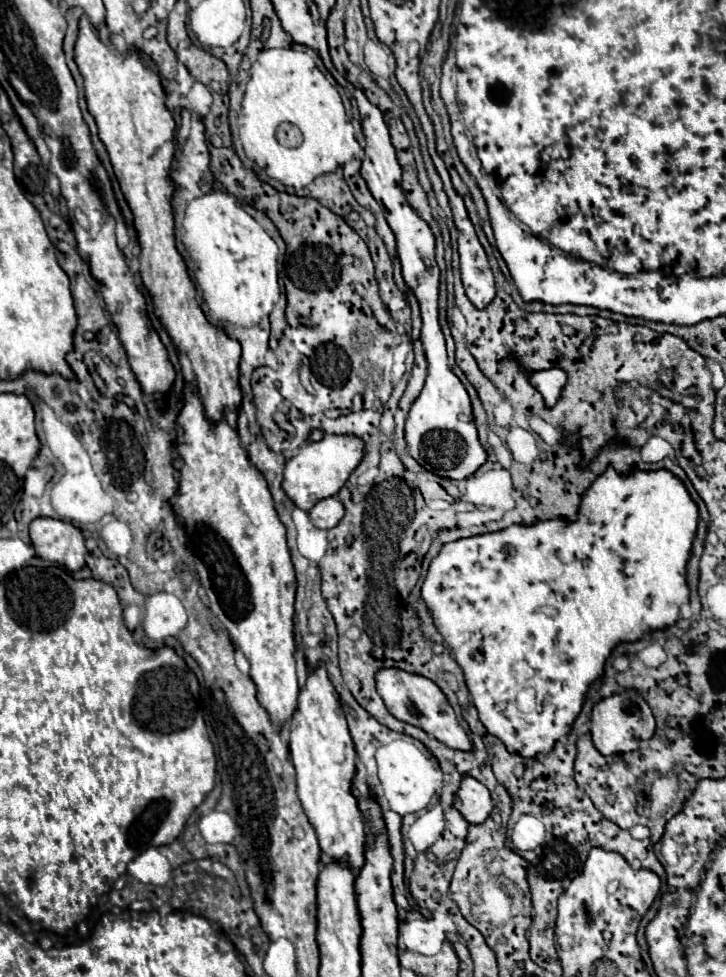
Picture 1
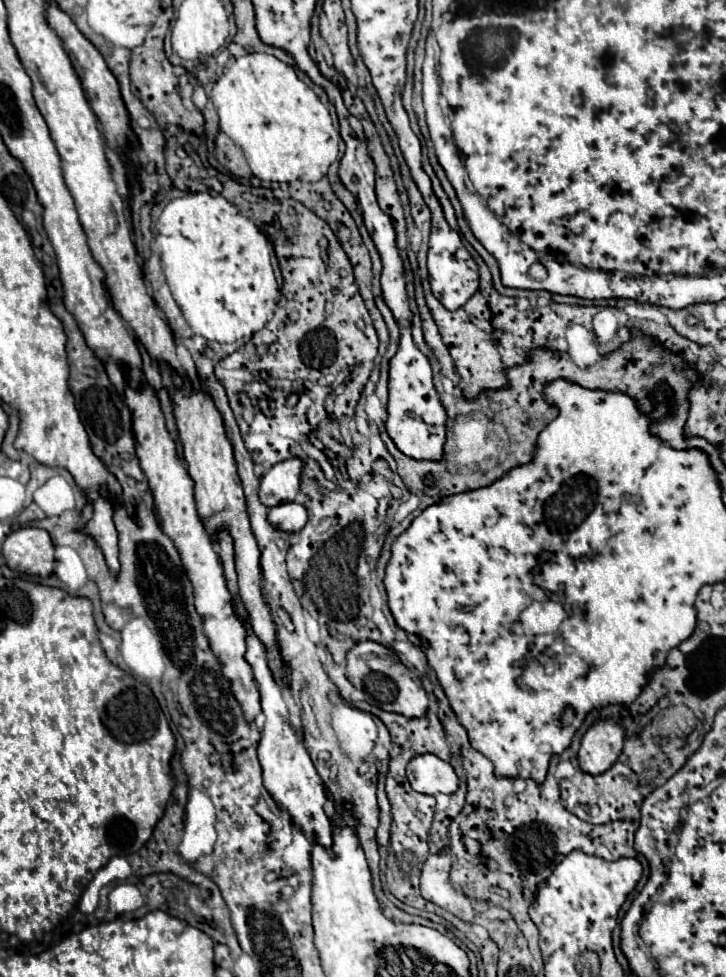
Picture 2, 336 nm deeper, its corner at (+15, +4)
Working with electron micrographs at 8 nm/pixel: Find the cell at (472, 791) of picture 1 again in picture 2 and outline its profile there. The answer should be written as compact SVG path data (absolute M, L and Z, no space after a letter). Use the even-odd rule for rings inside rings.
M421 754L407 766L407 778L413 790L429 796L455 794L459 790L459 778L447 762L433 754Z

